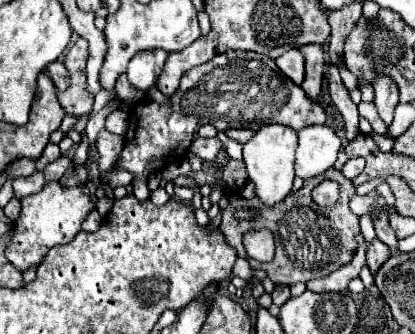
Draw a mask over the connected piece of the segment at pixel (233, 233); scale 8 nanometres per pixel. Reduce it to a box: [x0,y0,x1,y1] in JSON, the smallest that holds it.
[221,167,359,285]

